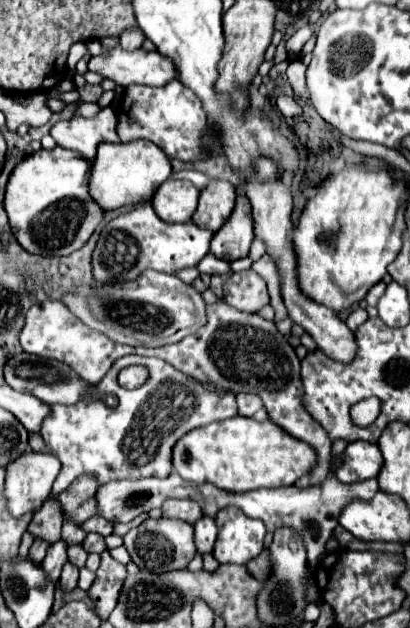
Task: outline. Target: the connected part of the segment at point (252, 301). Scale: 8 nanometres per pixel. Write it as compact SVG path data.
M243 270L233 272L225 280L223 300L241 312L255 314L269 304L269 292L265 282L253 270Z

